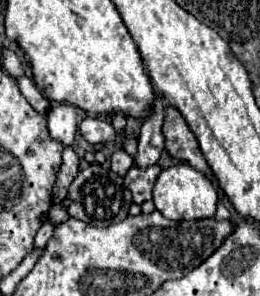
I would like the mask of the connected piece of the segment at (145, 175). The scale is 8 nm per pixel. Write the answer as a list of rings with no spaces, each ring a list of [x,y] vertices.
[[[153,165],[153,167],[147,167],[147,169],[131,167],[127,171],[125,183],[133,193],[133,203],[141,205],[143,201],[151,199],[151,191],[153,191],[153,185],[155,185],[155,179],[159,177],[159,173],[161,173],[159,165]]]

